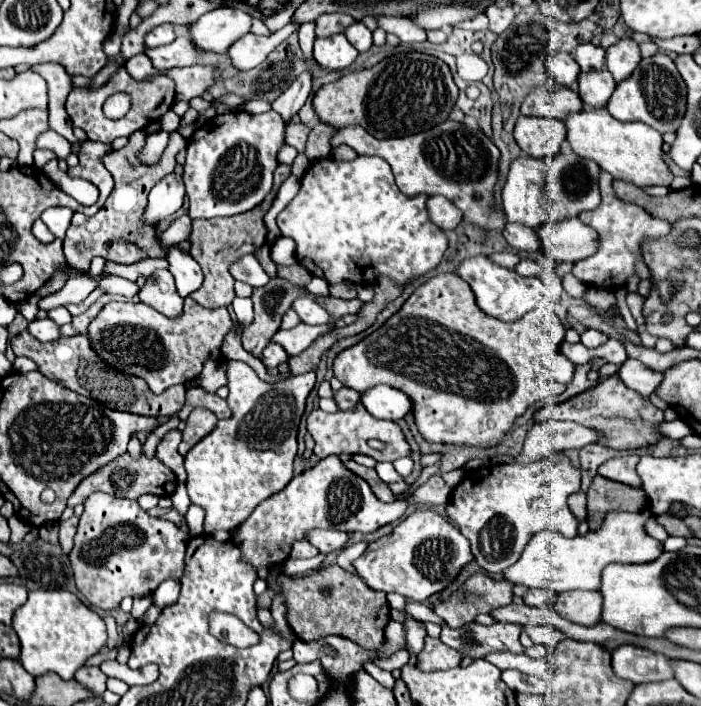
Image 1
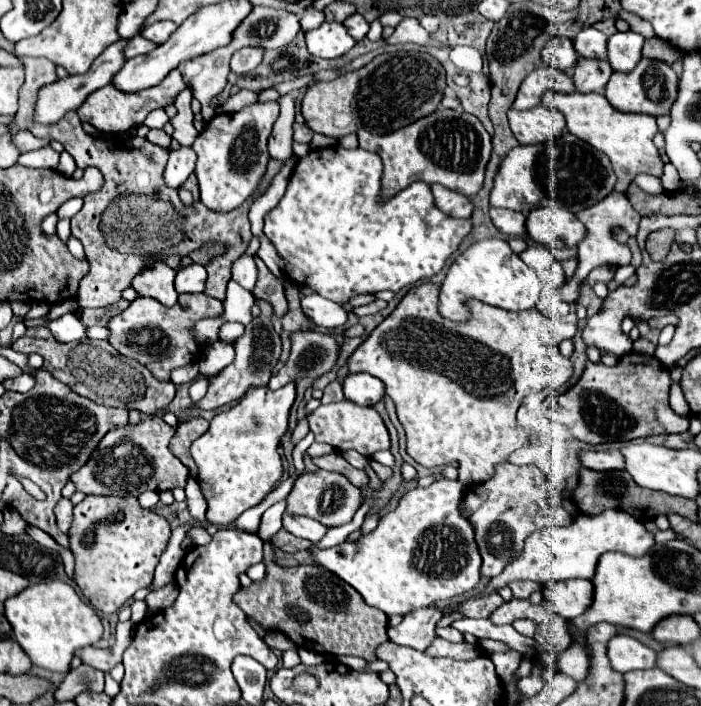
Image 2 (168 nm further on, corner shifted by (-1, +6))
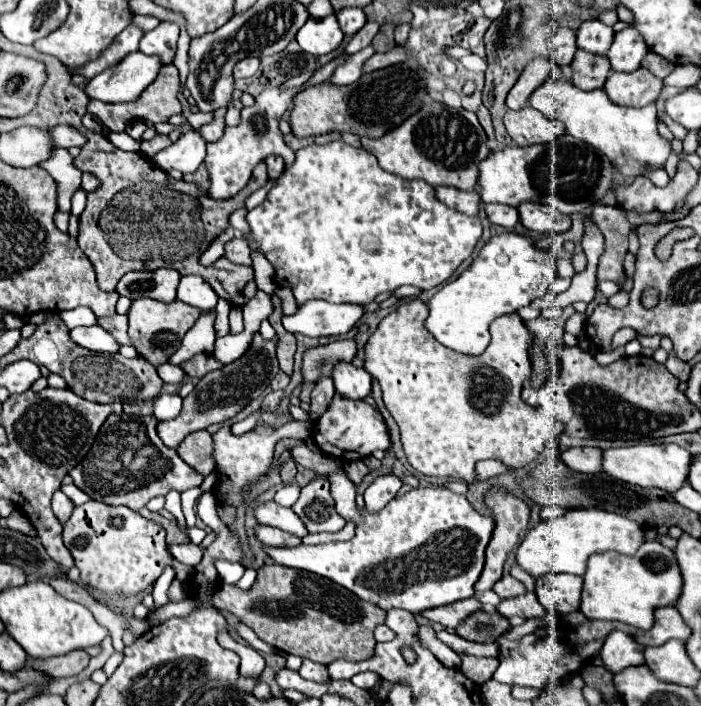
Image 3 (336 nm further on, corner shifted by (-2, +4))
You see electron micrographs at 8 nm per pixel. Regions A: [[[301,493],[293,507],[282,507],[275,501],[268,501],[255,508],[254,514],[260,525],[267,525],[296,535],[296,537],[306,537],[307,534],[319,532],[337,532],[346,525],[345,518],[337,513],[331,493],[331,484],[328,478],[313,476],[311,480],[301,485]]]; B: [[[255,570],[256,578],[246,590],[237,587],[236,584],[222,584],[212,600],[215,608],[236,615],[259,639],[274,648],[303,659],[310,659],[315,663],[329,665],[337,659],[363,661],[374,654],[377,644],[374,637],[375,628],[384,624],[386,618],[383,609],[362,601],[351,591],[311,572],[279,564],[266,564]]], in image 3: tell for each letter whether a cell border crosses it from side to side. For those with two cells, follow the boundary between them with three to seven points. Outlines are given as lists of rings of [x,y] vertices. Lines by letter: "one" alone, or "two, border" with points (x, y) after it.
A: two, border (289, 508), (300, 518), (308, 533)
B: one

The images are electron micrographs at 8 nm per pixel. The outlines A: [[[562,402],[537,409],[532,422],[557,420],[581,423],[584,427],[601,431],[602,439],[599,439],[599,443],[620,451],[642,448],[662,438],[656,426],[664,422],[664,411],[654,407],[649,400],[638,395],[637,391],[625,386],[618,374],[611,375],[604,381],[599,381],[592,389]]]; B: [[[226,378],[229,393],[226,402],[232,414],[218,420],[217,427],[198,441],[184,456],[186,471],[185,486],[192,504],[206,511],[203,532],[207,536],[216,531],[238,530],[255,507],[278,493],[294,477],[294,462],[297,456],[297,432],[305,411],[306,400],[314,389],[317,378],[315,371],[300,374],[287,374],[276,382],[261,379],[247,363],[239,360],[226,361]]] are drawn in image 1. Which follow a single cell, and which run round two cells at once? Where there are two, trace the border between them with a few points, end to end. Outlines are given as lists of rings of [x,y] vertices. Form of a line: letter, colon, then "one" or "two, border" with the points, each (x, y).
A: one
B: one

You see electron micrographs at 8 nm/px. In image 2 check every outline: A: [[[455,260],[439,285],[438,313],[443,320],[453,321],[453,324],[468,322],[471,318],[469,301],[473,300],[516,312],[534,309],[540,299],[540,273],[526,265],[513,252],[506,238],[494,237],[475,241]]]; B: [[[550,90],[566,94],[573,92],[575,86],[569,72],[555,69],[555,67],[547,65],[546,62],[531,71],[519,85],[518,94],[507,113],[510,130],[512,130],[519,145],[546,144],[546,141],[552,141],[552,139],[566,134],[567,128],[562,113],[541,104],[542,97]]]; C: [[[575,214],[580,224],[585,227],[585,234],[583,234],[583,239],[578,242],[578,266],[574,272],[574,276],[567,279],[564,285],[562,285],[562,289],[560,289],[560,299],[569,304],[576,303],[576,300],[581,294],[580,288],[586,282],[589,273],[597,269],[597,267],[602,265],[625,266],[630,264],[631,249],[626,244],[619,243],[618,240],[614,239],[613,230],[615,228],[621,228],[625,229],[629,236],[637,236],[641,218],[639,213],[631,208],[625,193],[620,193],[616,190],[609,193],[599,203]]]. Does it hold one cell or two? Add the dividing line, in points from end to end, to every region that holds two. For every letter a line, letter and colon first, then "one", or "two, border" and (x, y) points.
A: one
B: two, border (540, 104), (525, 109), (511, 108)
C: one

